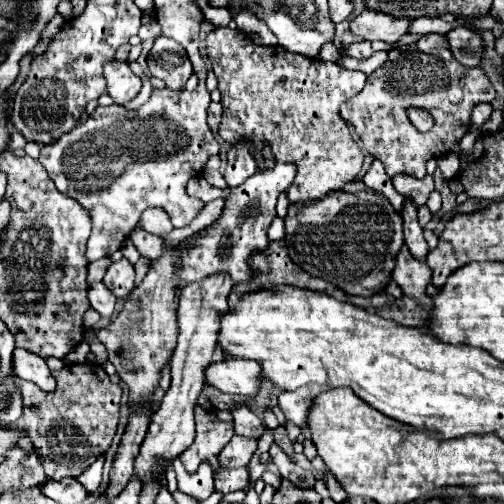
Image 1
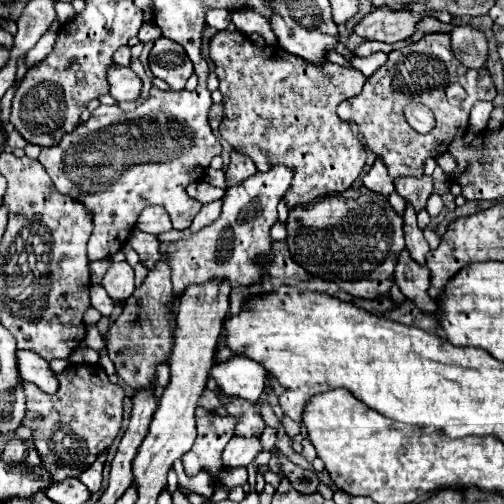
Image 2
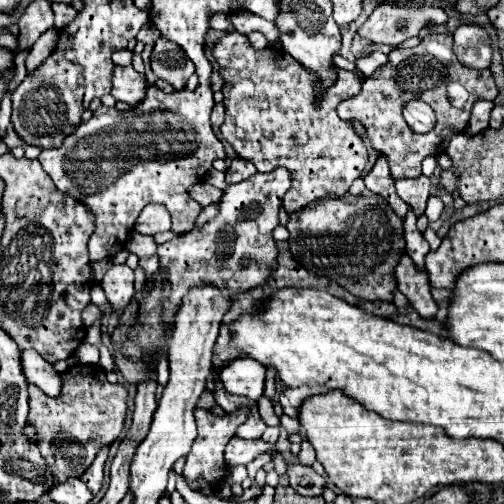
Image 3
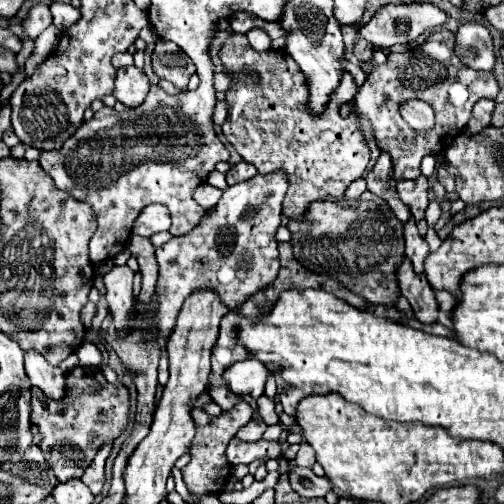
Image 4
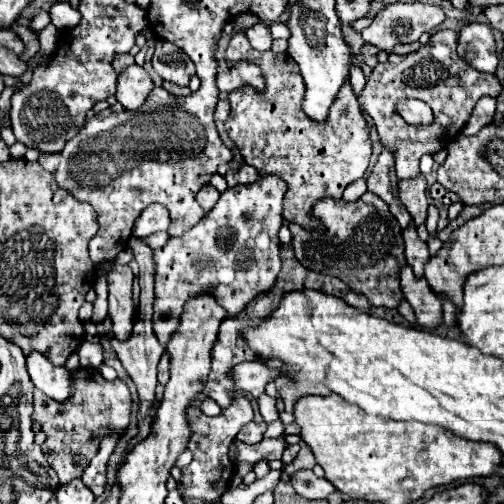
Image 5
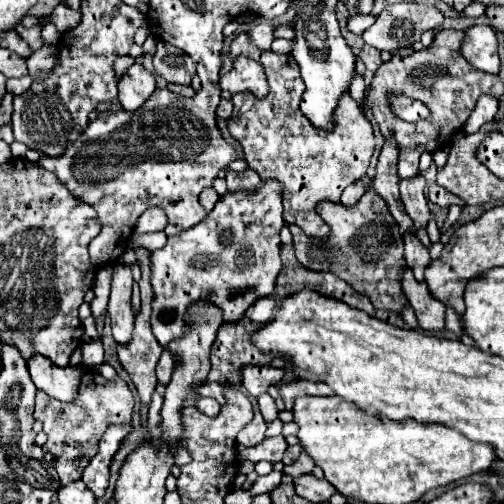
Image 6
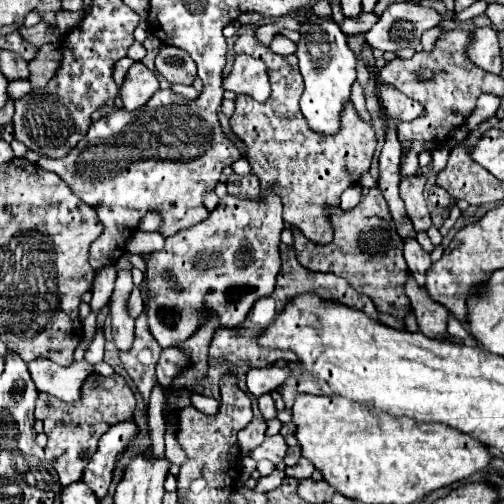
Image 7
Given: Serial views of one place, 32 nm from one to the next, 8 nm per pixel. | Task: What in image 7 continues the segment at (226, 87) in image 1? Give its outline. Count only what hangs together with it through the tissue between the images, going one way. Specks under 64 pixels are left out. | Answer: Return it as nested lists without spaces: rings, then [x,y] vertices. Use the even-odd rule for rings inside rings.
[[[246,30],[236,38],[236,54],[250,54],[262,58],[268,66],[272,94],[268,102],[260,104],[248,96],[236,98],[236,110],[230,118],[234,134],[246,144],[246,158],[252,172],[258,176],[262,190],[274,188],[282,200],[283,220],[296,226],[310,242],[330,244],[334,228],[328,220],[330,208],[338,208],[340,196],[348,186],[358,184],[360,176],[370,168],[376,134],[372,124],[358,118],[354,104],[344,110],[344,128],[336,136],[320,136],[304,124],[300,116],[298,100],[304,90],[304,82],[298,70],[298,58],[294,54],[280,56],[256,40],[254,30]]]

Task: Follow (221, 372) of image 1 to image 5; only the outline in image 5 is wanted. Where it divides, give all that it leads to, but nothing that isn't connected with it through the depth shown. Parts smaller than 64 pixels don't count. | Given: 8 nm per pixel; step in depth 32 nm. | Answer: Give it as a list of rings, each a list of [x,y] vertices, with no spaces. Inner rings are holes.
[[[242,362],[232,372],[234,390],[242,390],[244,394],[248,392],[250,396],[258,398],[260,394],[264,394],[266,384],[270,380],[276,380],[280,374],[280,370],[272,370],[262,362]]]

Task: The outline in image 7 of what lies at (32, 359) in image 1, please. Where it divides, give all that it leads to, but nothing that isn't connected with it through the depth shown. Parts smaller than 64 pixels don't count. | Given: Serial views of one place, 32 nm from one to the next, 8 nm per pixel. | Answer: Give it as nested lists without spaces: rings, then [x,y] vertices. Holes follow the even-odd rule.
[[[38,358],[28,364],[28,370],[40,392],[56,396],[62,402],[76,402],[80,400],[84,380],[94,372],[94,366],[86,360],[74,362],[72,366],[60,366],[52,360]]]

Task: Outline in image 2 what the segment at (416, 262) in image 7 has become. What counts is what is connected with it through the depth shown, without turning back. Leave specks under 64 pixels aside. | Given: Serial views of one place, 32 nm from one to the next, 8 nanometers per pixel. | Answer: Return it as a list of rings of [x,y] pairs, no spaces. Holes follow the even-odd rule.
[[[410,204],[404,212],[404,236],[406,236],[406,250],[410,252],[412,260],[416,260],[418,264],[424,264],[430,248],[422,236],[422,230],[416,226],[416,212]]]

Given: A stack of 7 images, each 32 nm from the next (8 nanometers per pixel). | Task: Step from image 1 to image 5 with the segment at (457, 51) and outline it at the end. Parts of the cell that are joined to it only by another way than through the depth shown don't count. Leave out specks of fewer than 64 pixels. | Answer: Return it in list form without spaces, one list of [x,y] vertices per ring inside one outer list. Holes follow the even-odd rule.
[[[468,24],[460,30],[458,54],[480,72],[496,72],[498,56],[492,28],[486,24]]]

